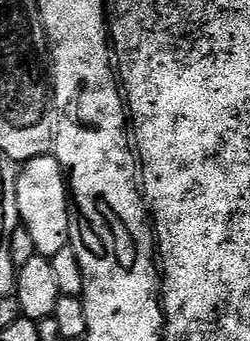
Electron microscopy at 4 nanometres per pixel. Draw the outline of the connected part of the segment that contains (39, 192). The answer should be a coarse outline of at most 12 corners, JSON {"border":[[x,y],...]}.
{"border":[[46,153],[16,175],[20,221],[37,255],[70,245],[70,191]]}

